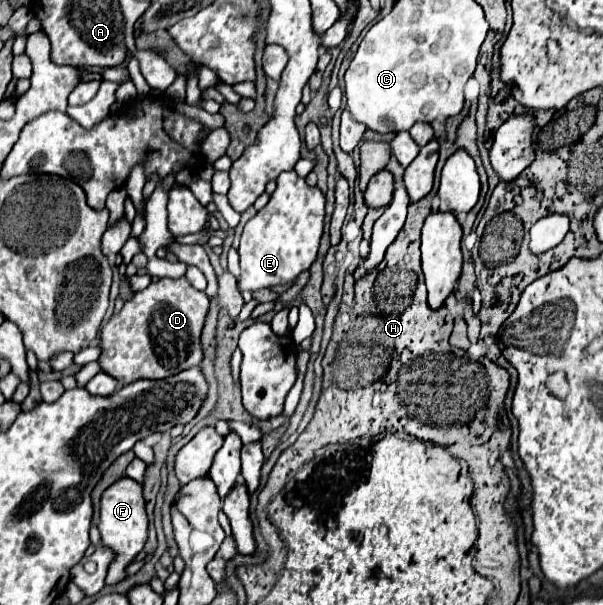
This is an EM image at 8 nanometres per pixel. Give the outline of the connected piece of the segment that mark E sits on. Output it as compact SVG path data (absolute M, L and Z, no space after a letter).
M293 170L277 178L277 190L263 210L259 210L243 228L239 256L241 276L239 292L257 292L273 286L291 284L299 272L307 270L319 248L325 218L325 196L319 188L311 188Z

